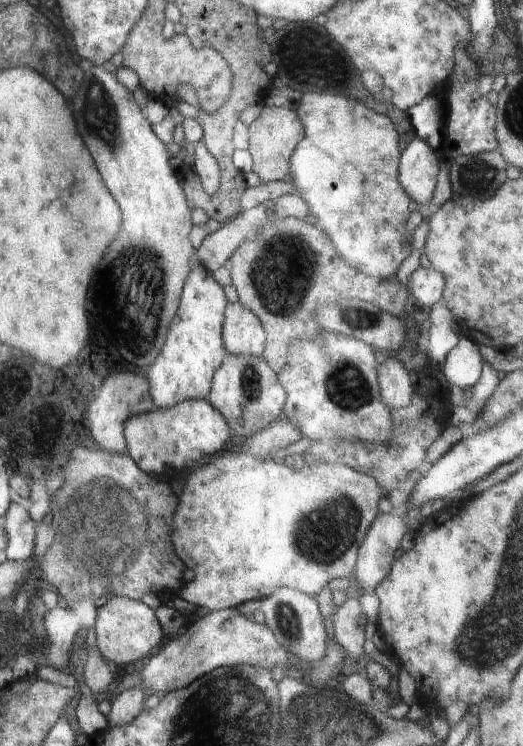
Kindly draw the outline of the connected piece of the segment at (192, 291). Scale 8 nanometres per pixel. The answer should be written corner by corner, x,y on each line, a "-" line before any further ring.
193,262
181,294
180,306
174,320
170,323
164,346
154,358
154,362
145,369
154,408
174,406
184,400
207,400
214,372
218,370
227,354
222,340
222,327
228,301
223,286
213,279
210,272
206,272
202,262

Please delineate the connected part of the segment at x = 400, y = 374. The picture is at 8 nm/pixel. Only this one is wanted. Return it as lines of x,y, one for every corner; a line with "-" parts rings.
396,356
379,364
377,378
380,395
388,409
402,409
410,404
415,393
408,373
404,364

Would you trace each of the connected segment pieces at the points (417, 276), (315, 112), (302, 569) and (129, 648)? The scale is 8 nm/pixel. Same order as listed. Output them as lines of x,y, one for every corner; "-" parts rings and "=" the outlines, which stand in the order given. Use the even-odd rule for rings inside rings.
419,266
407,284
412,296
422,307
431,309
437,302
442,302
445,281
442,272
436,268
=
307,92
295,104
296,112
306,130
304,140
292,154
292,180
298,196
308,204
310,214
316,218
316,228
328,234
336,244
340,258
362,274
374,278
392,278
412,251
412,236
408,234
410,196
398,182
398,158
401,158
400,140
388,116
372,112
348,96
334,96
=
226,448
226,449
225,449
225,450
224,450
224,451
223,451
223,452
220,452
220,453
217,453
217,454
214,454
214,455
213,455
213,456
212,456
212,457
210,457
210,458
208,458
208,459
206,459
206,460
204,460
204,461
201,461
201,463
202,463
202,466
200,466
200,468
194,468
194,470
192,470
192,471
191,471
191,472
190,472
190,473
189,473
189,474
187,474
187,476
186,476
186,478
185,478
185,481
186,481
186,483
185,483
185,484
184,484
184,486
182,486
182,491
181,491
181,493
180,493
180,494
179,494
179,495
178,495
178,496
177,496
177,502
176,502
176,506
178,506
178,508
176,508
176,509
175,509
175,510
174,510
174,518
172,518
172,522
174,522
174,526
172,526
172,544
171,544
171,546
174,546
174,550
175,550
175,554
178,554
178,557
179,557
179,558
180,558
180,561
181,561
181,562
182,562
182,563
183,563
183,565
184,565
184,566
186,566
186,567
188,567
188,568
194,568
194,566
196,566
196,568
194,568
194,570
196,570
196,578
194,578
194,580
191,580
191,581
190,581
190,582
184,582
184,584
183,584
183,586
182,586
182,587
181,587
181,588
180,588
180,589
179,589
179,590
178,590
178,591
177,591
177,592
176,592
176,593
175,593
175,594
174,594
174,595
176,595
176,596
179,596
179,597
180,597
180,598
182,598
182,599
183,599
183,600
185,600
185,601
186,601
186,602
189,602
189,603
190,603
190,604
196,604
196,606
204,606
204,608
208,608
208,610
224,610
224,608
226,608
226,609
228,609
228,608
234,608
234,606
240,606
240,604
244,604
244,602
248,602
248,600
254,600
254,598
256,598
256,600
262,600
262,598
264,598
264,596
268,596
268,594
272,594
272,592
274,592
274,590
276,590
276,588
280,588
280,586
288,586
288,588
294,588
294,590
300,590
300,592
304,592
304,594
308,594
308,596
312,596
312,597
314,597
314,596
315,596
315,595
318,595
318,592
320,592
320,590
322,590
322,588
325,588
325,587
327,587
327,585
328,585
328,583
329,583
329,582
330,582
330,581
331,581
331,580
334,580
334,579
335,579
335,578
336,578
336,579
337,579
337,580
339,580
339,579
340,579
340,578
345,578
345,577
346,577
346,578
351,578
351,577
352,577
352,575
353,575
353,572
354,572
354,571
355,571
355,567
356,567
356,560
357,560
357,555
358,555
358,550
359,550
359,549
360,549
360,546
362,546
362,542
363,542
363,541
364,541
364,538
365,538
365,537
366,537
366,532
368,532
368,530
369,530
369,529
370,529
370,526
372,526
372,522
374,522
374,518
376,518
376,516
378,516
378,502
380,502
380,500
382,500
382,498
384,498
384,497
387,497
387,498
388,498
388,494
387,494
387,493
386,493
386,492
384,492
384,490
382,490
382,488
380,488
380,484
378,484
378,482
375,482
375,481
374,481
374,478
371,478
371,477
370,477
370,476
369,476
369,475
368,475
368,474
363,474
363,473
360,473
360,472
359,472
359,471
356,471
356,470
352,470
352,468
350,468
350,466
338,466
338,464
314,464
314,466
310,466
310,468
308,468
308,470
306,470
306,472
302,472
302,470
300,470
300,472
294,472
294,471
295,471
295,470
299,470
299,469
294,469
294,468
290,468
290,467
288,467
288,466
286,466
286,464
284,464
284,463
283,463
283,462
282,462
282,461
281,461
281,460
280,460
280,459
279,459
279,458
276,458
276,459
271,459
271,460
262,460
262,458
258,458
258,456
254,456
254,454
250,454
250,452
238,452
238,450
237,450
237,449
236,449
236,452
230,452
230,448
=
119,595
98,606
93,628
100,654
117,668
139,666
161,644
164,636
152,607

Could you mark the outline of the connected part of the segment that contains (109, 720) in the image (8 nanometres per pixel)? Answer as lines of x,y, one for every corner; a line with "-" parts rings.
142,687
128,688
111,697
112,710
105,719
104,725
109,728
130,724
140,712
143,712
144,695

